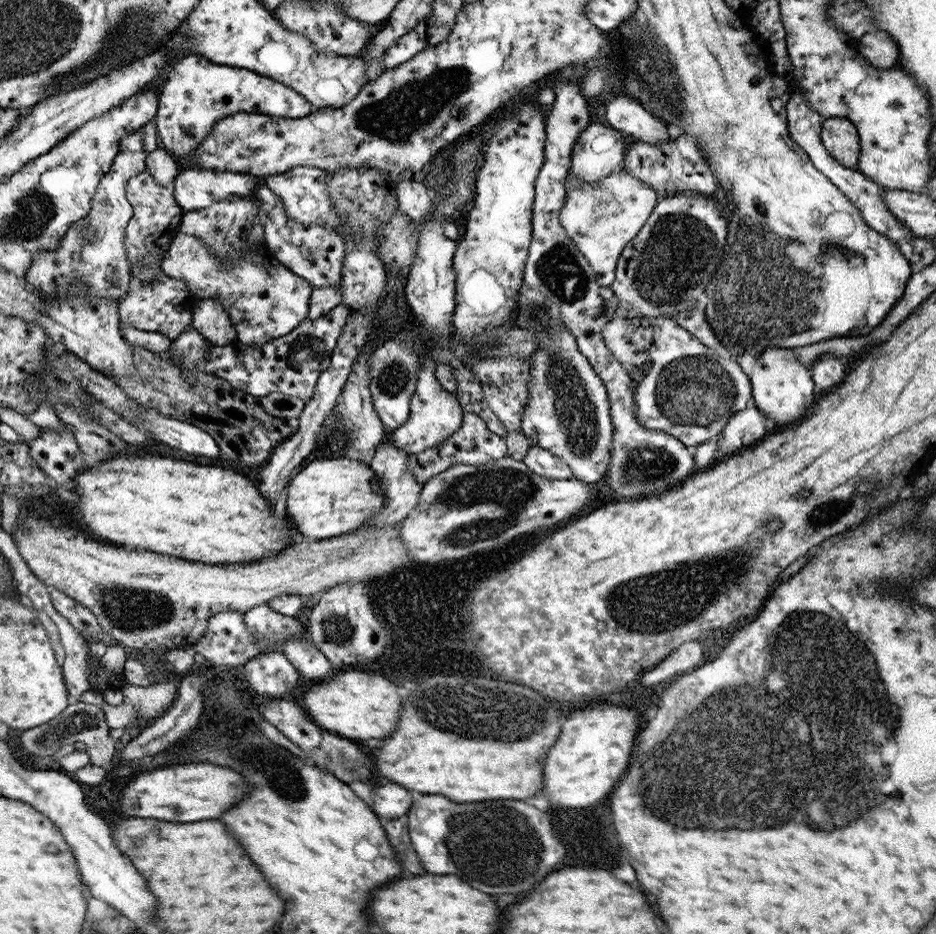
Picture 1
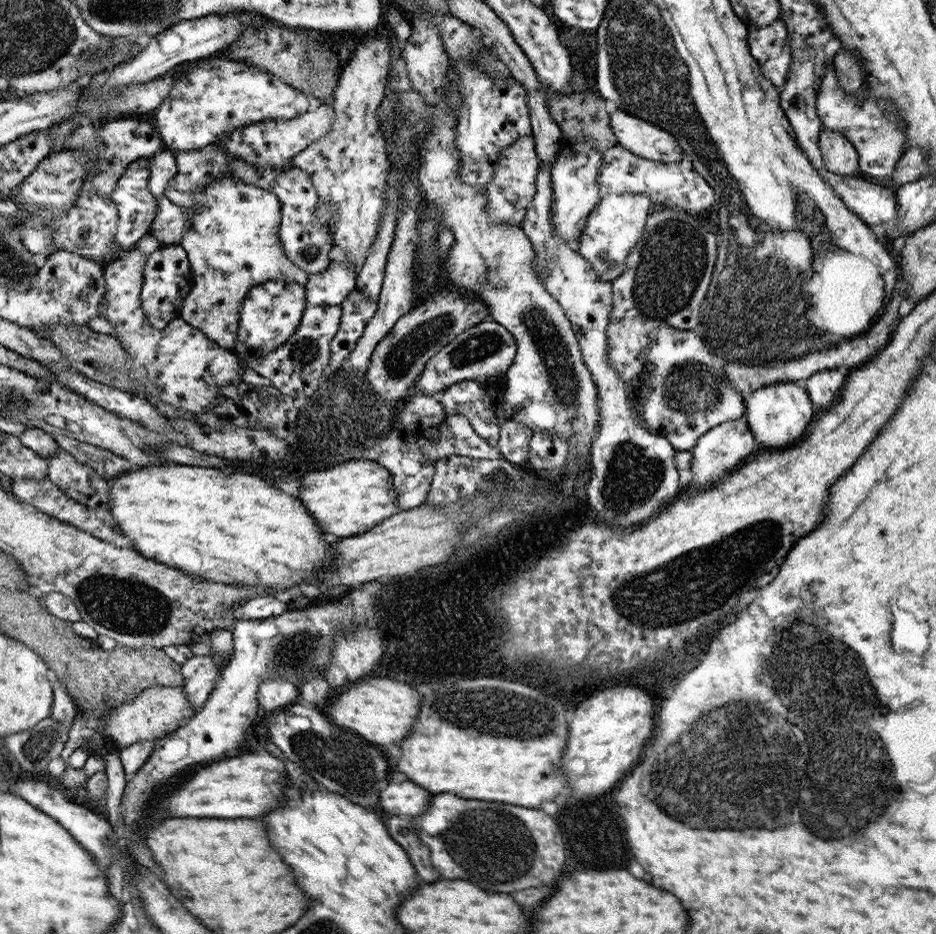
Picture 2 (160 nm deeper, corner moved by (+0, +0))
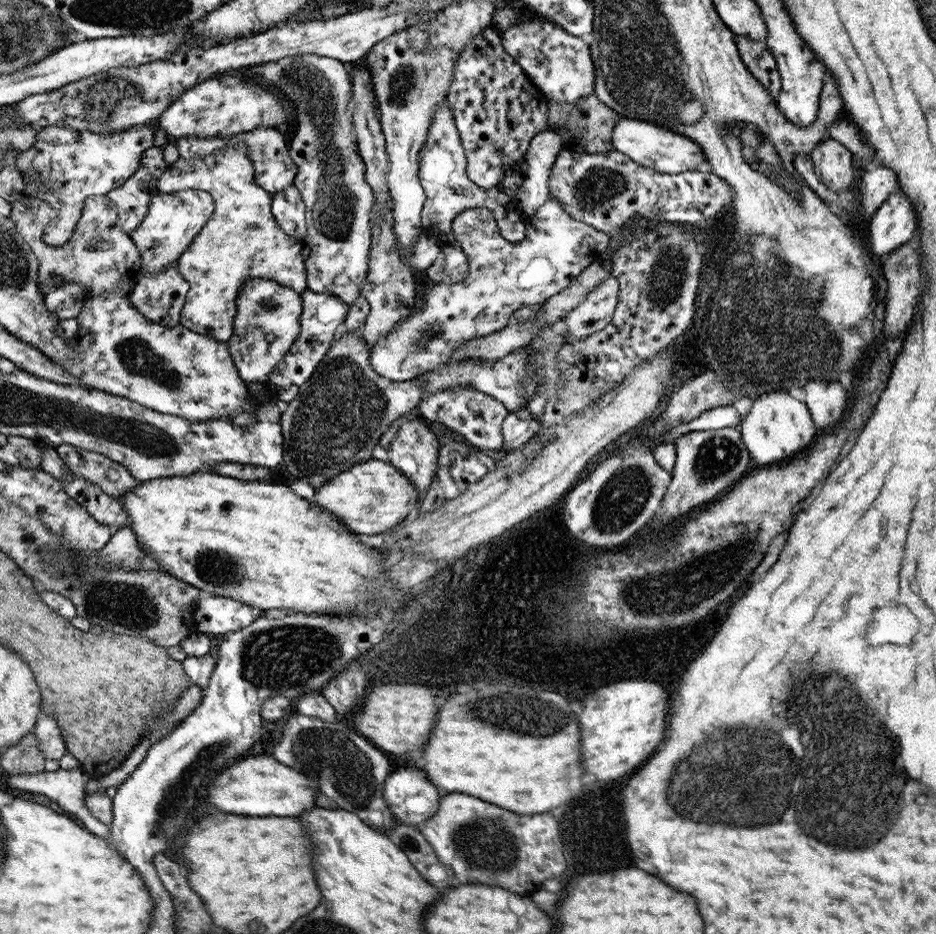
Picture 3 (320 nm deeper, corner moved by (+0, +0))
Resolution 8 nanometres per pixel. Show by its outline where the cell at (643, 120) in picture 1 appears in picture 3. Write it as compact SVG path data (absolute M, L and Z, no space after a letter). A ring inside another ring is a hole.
M622 117L613 128L611 139L616 151L625 154L640 166L650 167L662 174L680 174L687 170L707 168L705 154L697 142L665 127Z

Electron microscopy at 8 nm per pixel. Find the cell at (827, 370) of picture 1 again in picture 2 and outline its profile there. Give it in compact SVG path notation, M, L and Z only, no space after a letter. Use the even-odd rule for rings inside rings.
M826 369L807 378L806 392L817 412L835 404L846 381L842 369Z

